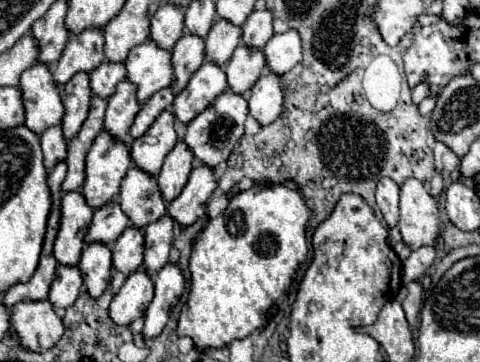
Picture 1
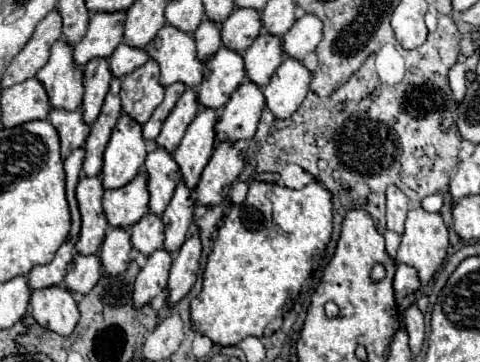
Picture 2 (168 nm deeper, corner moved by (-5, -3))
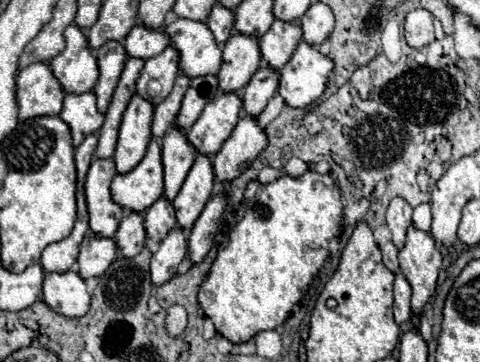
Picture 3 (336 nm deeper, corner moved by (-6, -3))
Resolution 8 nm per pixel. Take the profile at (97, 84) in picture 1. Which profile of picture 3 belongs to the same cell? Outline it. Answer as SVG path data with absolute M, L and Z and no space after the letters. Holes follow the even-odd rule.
M136 25L128 37L124 39L124 49L128 57L138 57L138 59L150 59L164 51L168 47L168 37L162 31L156 29L146 29L142 25Z

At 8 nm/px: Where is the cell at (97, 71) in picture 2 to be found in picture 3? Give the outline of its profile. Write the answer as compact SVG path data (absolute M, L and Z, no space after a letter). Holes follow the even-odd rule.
M106 41L98 51L96 51L96 61L98 61L98 69L100 69L100 77L96 81L94 87L94 95L96 95L96 107L100 113L106 113L112 93L116 89L116 83L120 79L120 73L124 69L126 63L126 55L124 55L124 45L118 41Z

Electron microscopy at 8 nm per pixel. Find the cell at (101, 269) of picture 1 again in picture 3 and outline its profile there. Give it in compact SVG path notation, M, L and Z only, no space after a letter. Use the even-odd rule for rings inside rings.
M126 213L118 225L114 241L120 251L120 257L124 257L124 259L136 257L144 249L144 241L146 241L142 215L140 213Z

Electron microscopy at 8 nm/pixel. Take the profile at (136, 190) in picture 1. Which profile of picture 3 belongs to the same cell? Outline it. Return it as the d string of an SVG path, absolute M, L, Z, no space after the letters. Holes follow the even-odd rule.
M170 129L162 141L162 165L164 165L164 197L174 201L180 191L192 163L196 159L194 147L186 141L184 133Z

